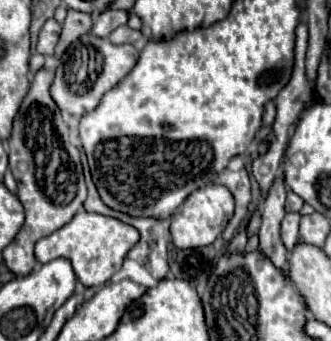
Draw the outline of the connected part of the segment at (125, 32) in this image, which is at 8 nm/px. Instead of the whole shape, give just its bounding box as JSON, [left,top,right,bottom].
[108,26,142,44]

